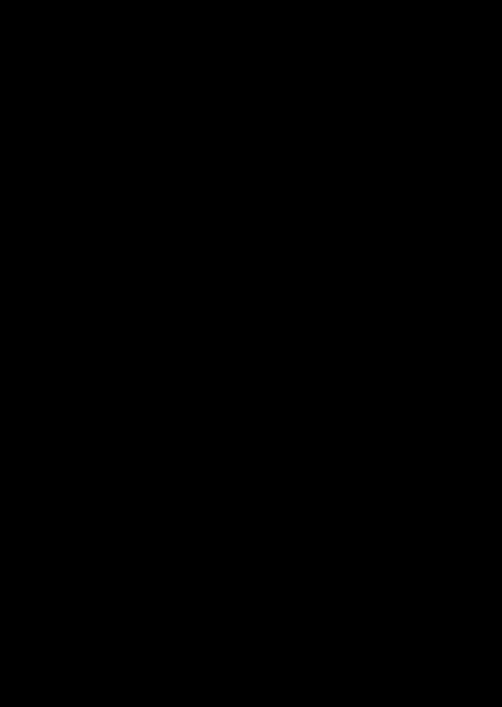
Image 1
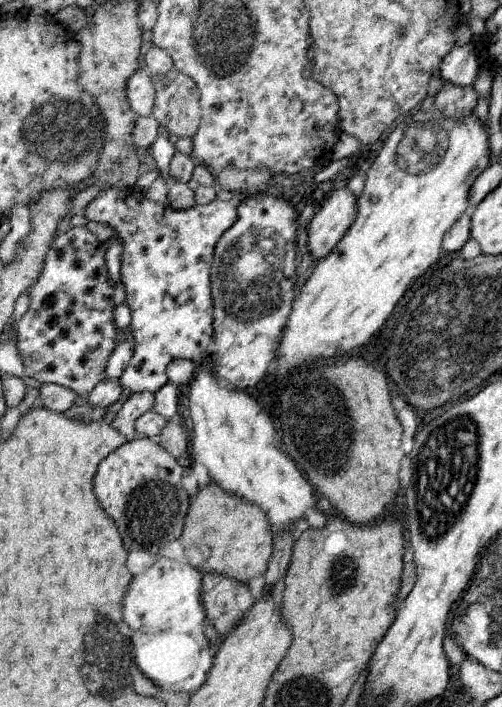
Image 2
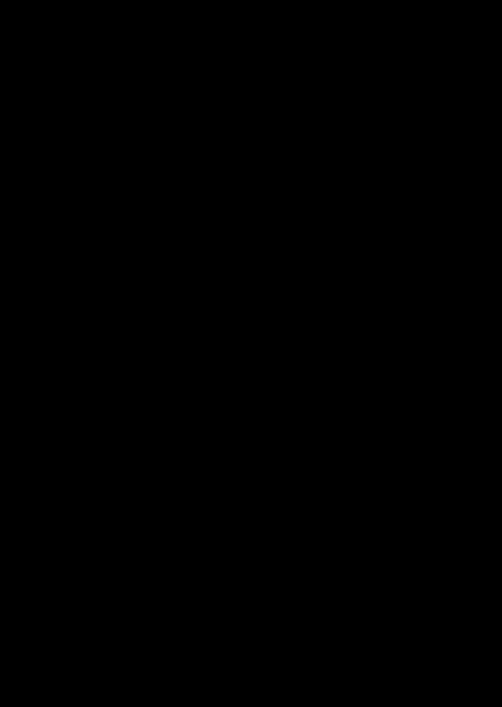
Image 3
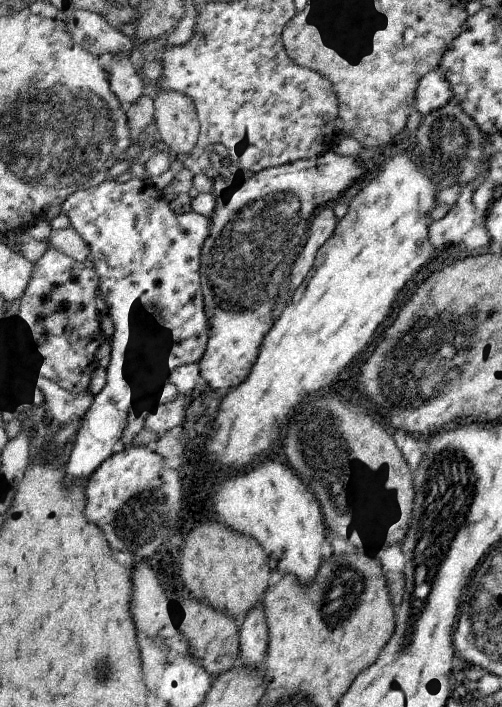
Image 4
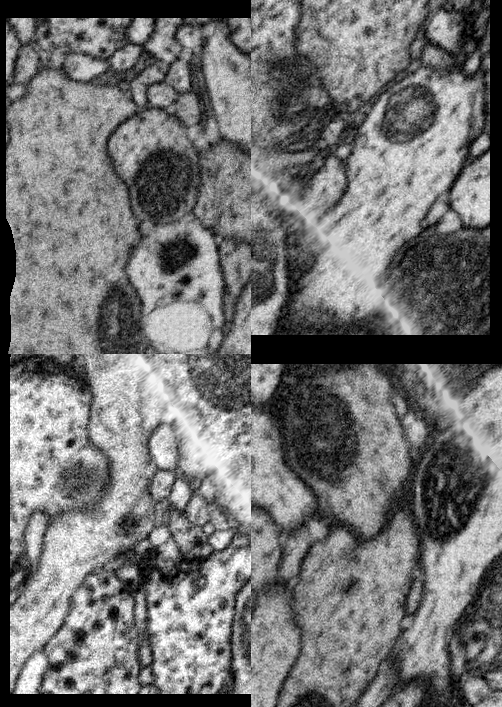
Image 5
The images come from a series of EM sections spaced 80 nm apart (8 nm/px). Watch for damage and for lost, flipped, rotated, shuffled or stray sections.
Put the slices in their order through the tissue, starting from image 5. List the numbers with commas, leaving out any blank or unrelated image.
5, 2, 4

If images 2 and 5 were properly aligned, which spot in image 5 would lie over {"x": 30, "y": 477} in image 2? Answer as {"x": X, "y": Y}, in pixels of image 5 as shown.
{"x": 42, "y": 149}

